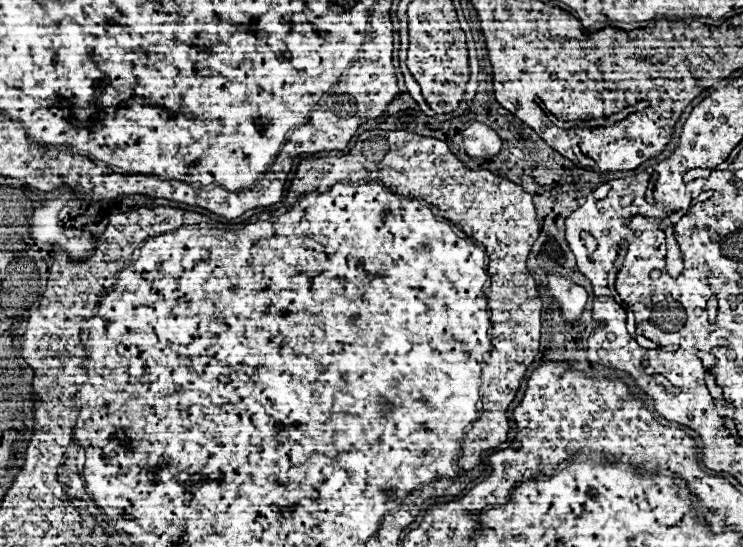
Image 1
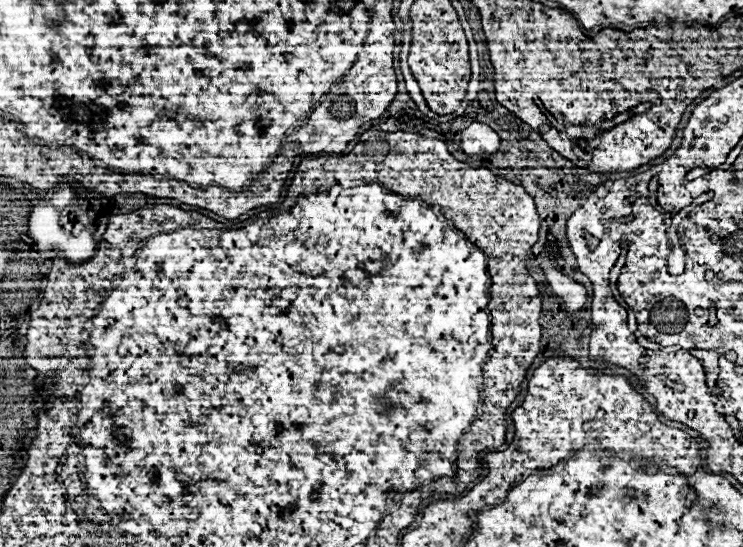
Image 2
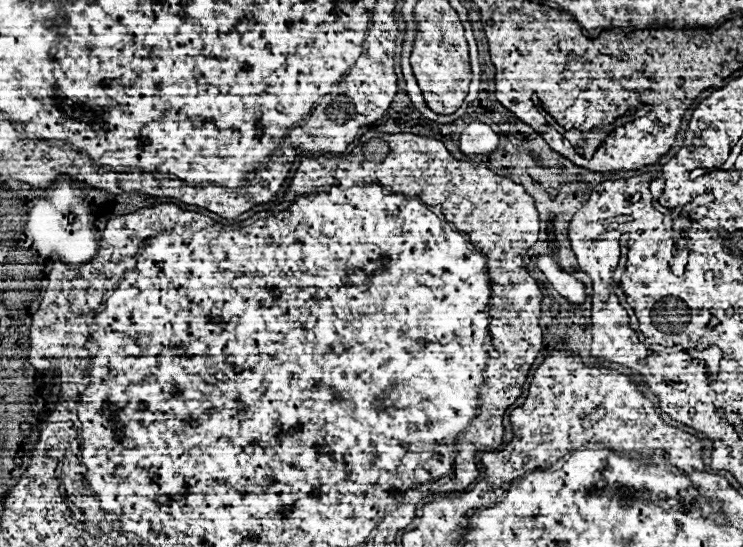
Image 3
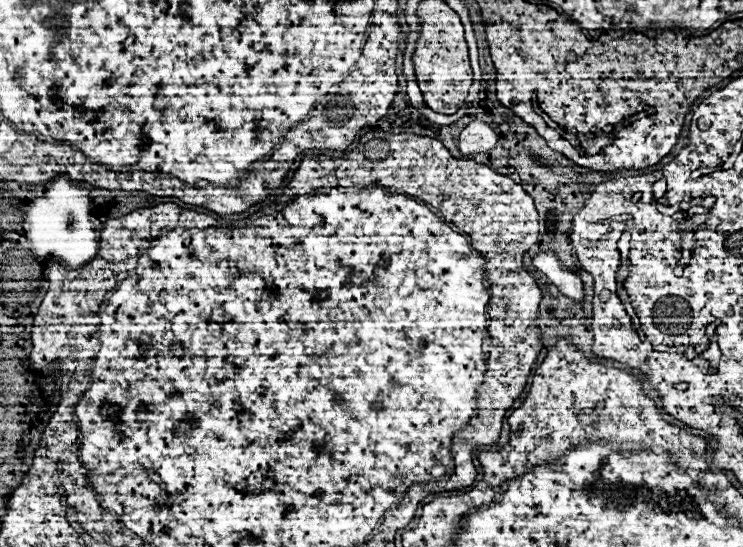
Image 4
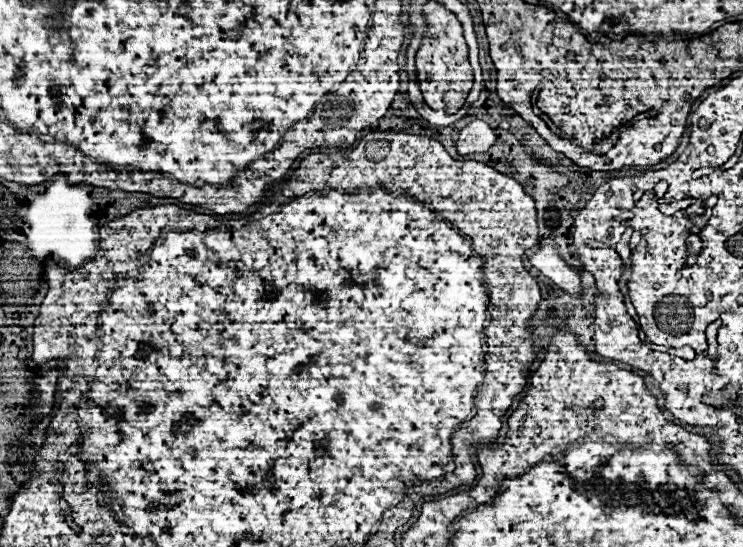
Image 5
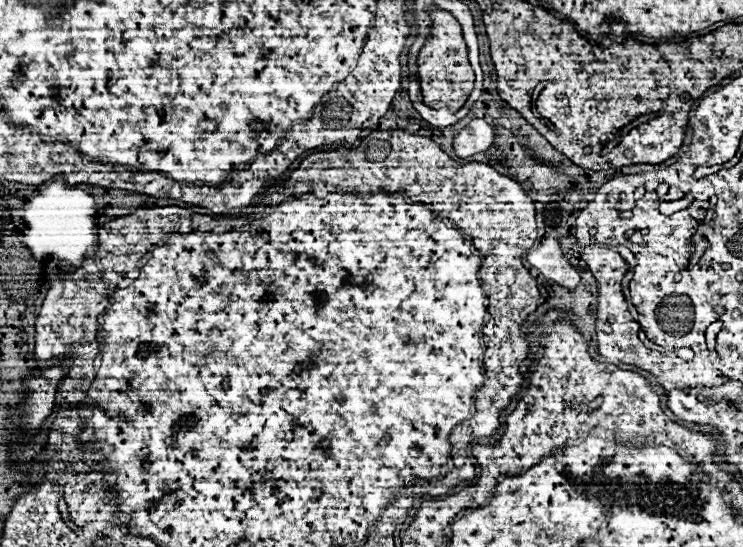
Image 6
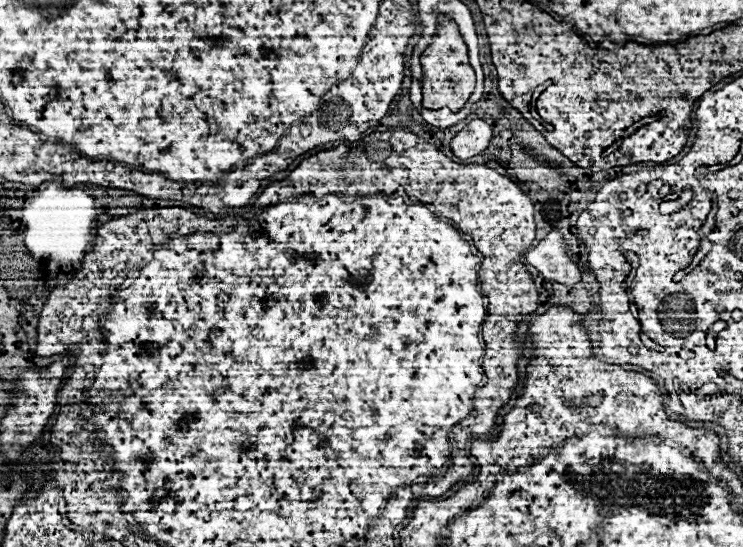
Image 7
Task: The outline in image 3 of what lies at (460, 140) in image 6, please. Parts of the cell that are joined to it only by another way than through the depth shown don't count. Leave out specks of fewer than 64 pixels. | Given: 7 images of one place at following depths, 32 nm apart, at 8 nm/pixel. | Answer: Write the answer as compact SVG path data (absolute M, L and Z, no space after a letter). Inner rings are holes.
M472 122L460 134L460 150L464 154L490 154L498 146L498 134L484 122Z

